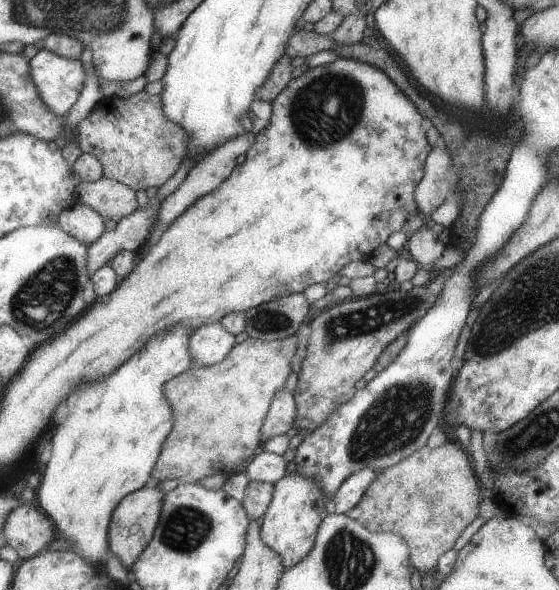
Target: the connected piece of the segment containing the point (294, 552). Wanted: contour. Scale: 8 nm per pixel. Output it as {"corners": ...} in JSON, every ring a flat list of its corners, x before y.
{"corners":[[296,472,286,474,273,486,270,504,262,516,262,526,259,527,259,538,266,547,280,555,281,566,285,571,300,563,313,549,318,526,327,516,329,504,321,487]]}

